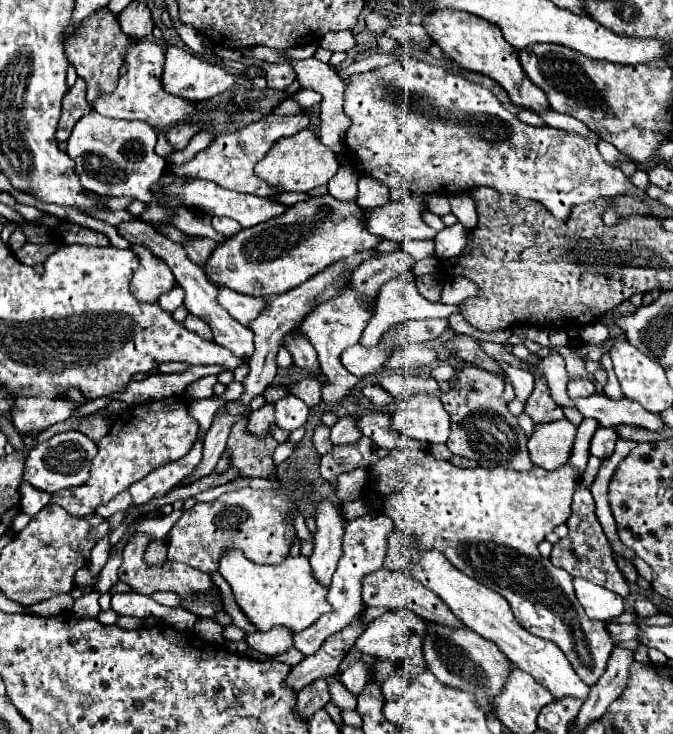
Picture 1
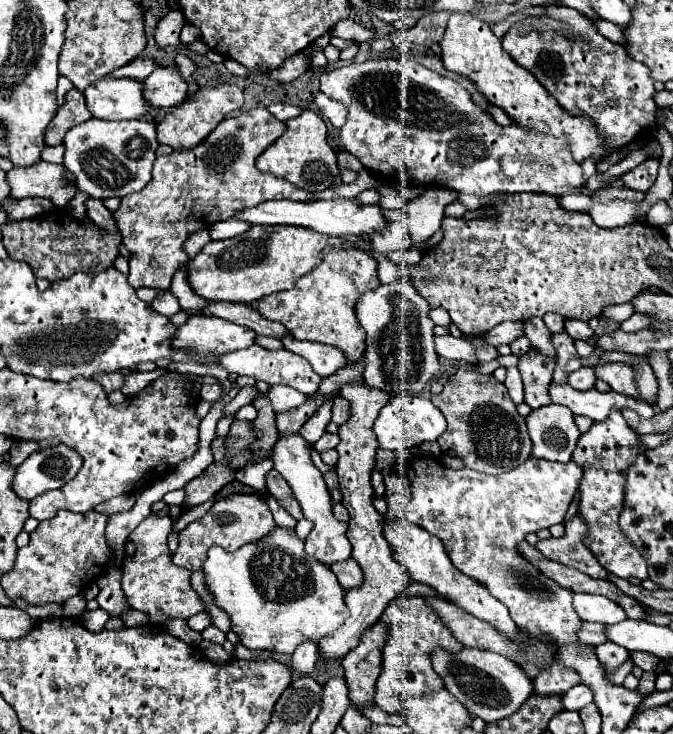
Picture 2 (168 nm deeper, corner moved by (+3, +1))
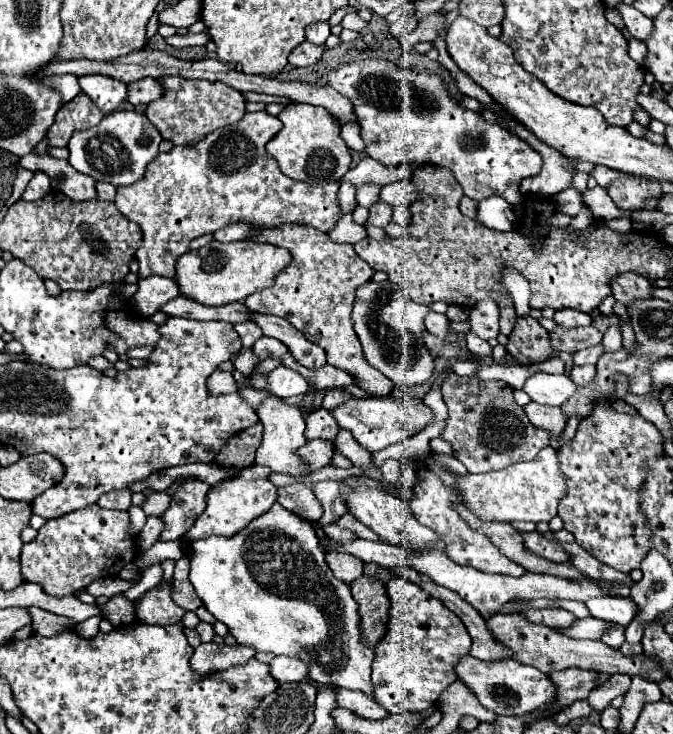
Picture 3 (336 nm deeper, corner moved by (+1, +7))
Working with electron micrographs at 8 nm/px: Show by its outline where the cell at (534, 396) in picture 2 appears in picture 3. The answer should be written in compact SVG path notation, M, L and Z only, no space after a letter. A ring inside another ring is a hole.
M518 317L516 327L508 337L508 353L522 365L532 365L550 359L556 351L550 343L550 333L536 319Z

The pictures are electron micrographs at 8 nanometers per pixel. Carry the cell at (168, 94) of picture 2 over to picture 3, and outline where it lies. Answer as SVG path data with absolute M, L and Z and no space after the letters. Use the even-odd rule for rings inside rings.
M146 77L128 85L128 99L132 105L148 105L162 95L162 83L154 77Z

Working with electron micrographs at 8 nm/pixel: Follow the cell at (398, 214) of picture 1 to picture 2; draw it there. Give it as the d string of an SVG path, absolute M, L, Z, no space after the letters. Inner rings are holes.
M330 199L330 201L312 201L312 203L300 203L300 201L264 201L252 209L244 209L244 213L238 213L236 219L248 221L252 225L294 225L294 227L306 227L324 235L370 235L380 225L386 225L386 219L382 217L380 205L362 205L356 199Z

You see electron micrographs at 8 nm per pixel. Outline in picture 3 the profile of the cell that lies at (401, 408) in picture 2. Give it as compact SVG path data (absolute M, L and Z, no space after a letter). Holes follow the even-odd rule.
M404 395L404 397L380 397L380 399L350 399L344 405L340 405L338 409L332 411L336 423L348 431L352 431L354 439L368 449L370 453L376 453L380 449L386 449L388 445L394 445L414 433L418 433L420 429L424 429L428 423L434 421L434 411L430 407L422 407L418 409L416 399L412 395ZM404 425L410 425L412 431L404 429Z

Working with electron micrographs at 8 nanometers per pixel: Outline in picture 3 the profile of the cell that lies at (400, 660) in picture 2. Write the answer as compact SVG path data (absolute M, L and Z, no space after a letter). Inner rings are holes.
M398 577L386 585L386 593L390 599L390 617L388 617L388 633L374 649L374 663L372 663L372 687L374 687L374 701L382 705L390 713L404 713L404 711L424 711L432 707L440 693L456 681L454 665L462 655L470 651L470 635L464 623L440 601L428 595L424 589L414 585L412 581Z

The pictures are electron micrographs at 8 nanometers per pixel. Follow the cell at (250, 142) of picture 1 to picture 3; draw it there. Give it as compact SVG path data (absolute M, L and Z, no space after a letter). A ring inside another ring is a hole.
M256 111L256 113L246 113L238 123L232 123L232 125L226 125L226 127L222 127L222 129L216 129L216 131L212 131L212 133L208 133L208 137L204 137L200 143L196 143L196 145L188 145L188 147L174 147L172 151L168 151L168 153L158 153L158 157L148 165L148 169L146 169L146 175L144 175L144 179L140 179L138 183L134 183L134 185L128 185L128 187L118 187L118 195L116 195L116 199L114 199L114 203L116 203L116 207L118 207L118 211L126 217L126 219L130 219L130 221L134 221L138 227L140 227L140 231L142 231L142 247L136 251L136 259L138 259L138 265L140 265L140 269L138 269L138 277L150 277L150 275L162 275L162 277L174 277L176 275L176 261L178 261L178 257L180 255L184 255L186 251L188 251L188 245L190 245L190 241L194 239L194 237L200 237L200 235L204 235L204 233L214 233L216 229L220 229L220 227L224 227L226 223L230 223L230 221L238 221L238 219L244 219L244 221L252 221L252 223L264 223L264 225L282 225L282 223L304 223L304 225L312 225L312 227L316 227L316 229L320 229L320 231L330 231L334 225L336 225L336 221L340 219L340 211L338 211L338 201L336 201L336 193L338 193L338 183L326 183L324 187L320 187L320 185L308 185L308 183L300 183L300 181L294 181L294 179L290 179L290 177L286 177L280 169L278 169L278 165L276 165L276 161L266 153L266 143L278 133L282 129L282 123L280 123L280 119L278 117L274 117L274 115L270 115L270 113L266 113L266 111Z

